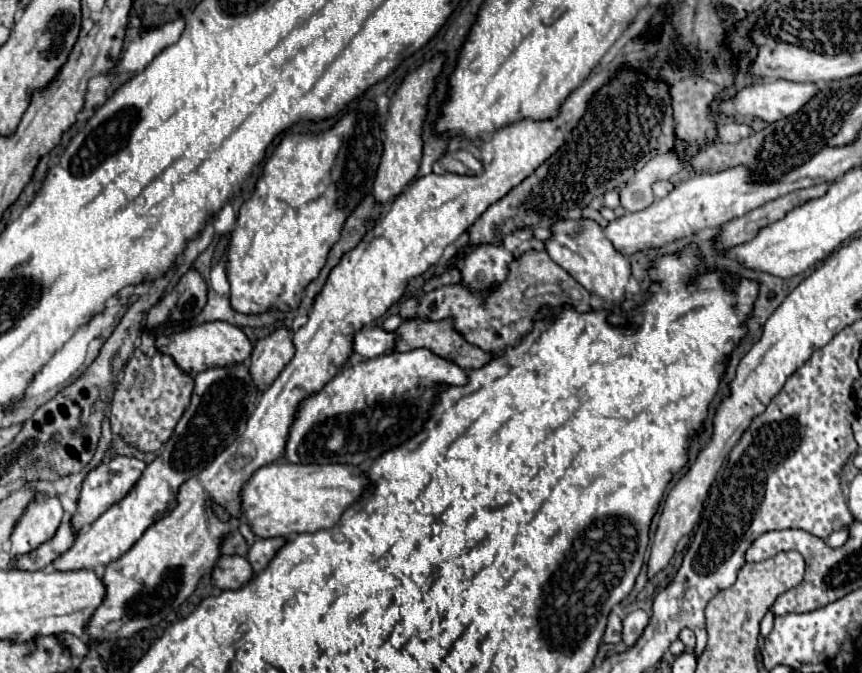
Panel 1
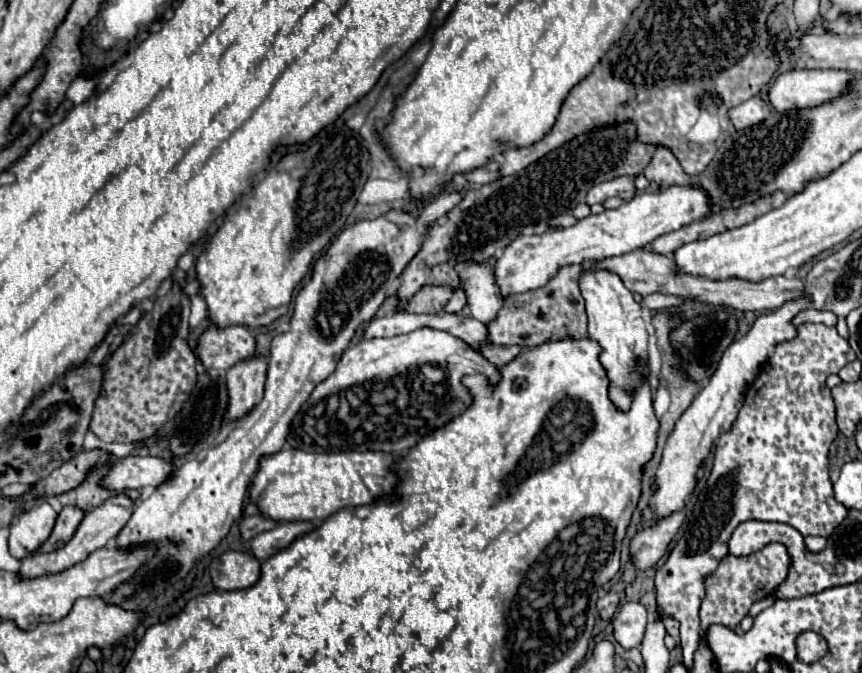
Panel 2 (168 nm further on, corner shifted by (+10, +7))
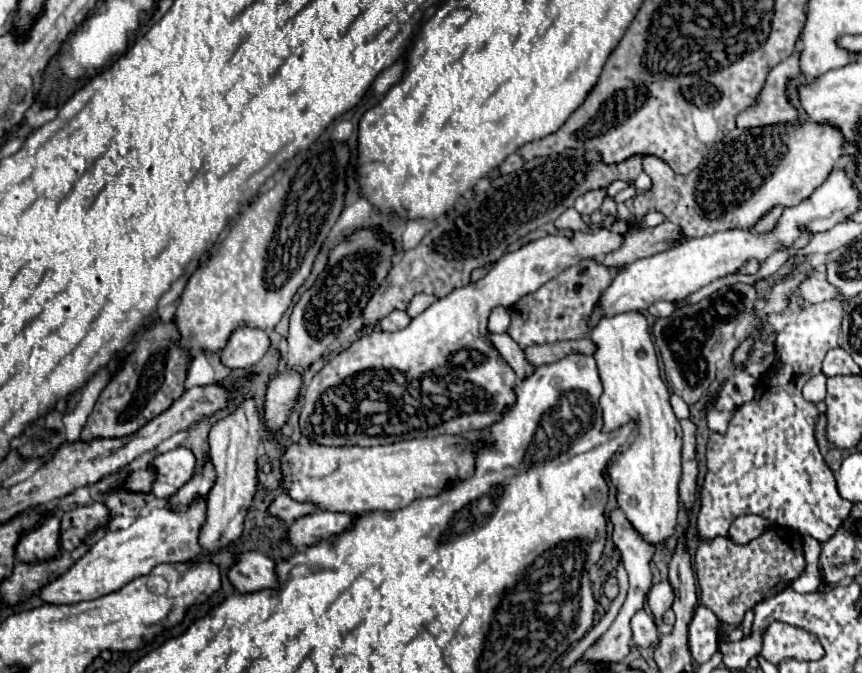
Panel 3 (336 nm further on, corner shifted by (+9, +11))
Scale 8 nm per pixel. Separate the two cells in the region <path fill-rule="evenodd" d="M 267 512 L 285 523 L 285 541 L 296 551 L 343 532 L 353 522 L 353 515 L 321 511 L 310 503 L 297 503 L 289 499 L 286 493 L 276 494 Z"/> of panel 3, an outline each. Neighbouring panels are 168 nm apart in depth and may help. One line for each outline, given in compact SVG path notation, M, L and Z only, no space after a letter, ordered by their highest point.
M286 493L276 494L267 508L269 516L280 519L286 526L293 520L301 518L305 514L311 514L316 510L316 507L312 507L310 503L297 503L295 500L289 499Z
M317 509L287 525L285 541L296 551L301 551L309 545L316 544L316 541L343 532L352 522L353 515Z

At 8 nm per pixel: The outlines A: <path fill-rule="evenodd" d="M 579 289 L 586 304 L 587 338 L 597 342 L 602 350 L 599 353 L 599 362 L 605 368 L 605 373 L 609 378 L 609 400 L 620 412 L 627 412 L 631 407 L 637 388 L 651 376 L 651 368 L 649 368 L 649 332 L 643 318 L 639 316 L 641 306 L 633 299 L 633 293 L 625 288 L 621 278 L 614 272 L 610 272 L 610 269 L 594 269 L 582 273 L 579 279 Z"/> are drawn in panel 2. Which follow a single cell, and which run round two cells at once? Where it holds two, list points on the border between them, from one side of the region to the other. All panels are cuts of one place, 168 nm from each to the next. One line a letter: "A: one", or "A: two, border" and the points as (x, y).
A: one

